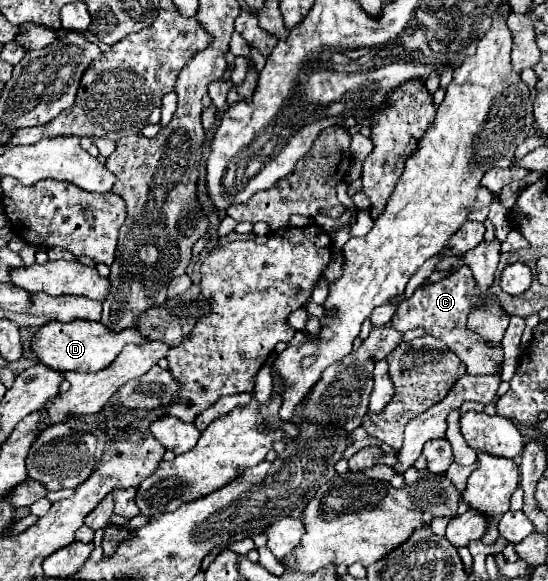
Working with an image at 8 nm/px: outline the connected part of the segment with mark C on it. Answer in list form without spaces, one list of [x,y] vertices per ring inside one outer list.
[[[464,264],[458,268],[458,272],[438,282],[424,280],[416,288],[412,298],[400,302],[392,318],[392,328],[396,328],[402,334],[414,328],[424,328],[426,334],[442,340],[454,354],[458,354],[458,358],[466,364],[466,374],[472,376],[498,374],[504,362],[502,346],[488,346],[488,340],[484,340],[478,332],[470,332],[468,328],[468,312],[476,306],[482,306],[480,292],[476,292],[476,280],[472,280],[472,270]]]

